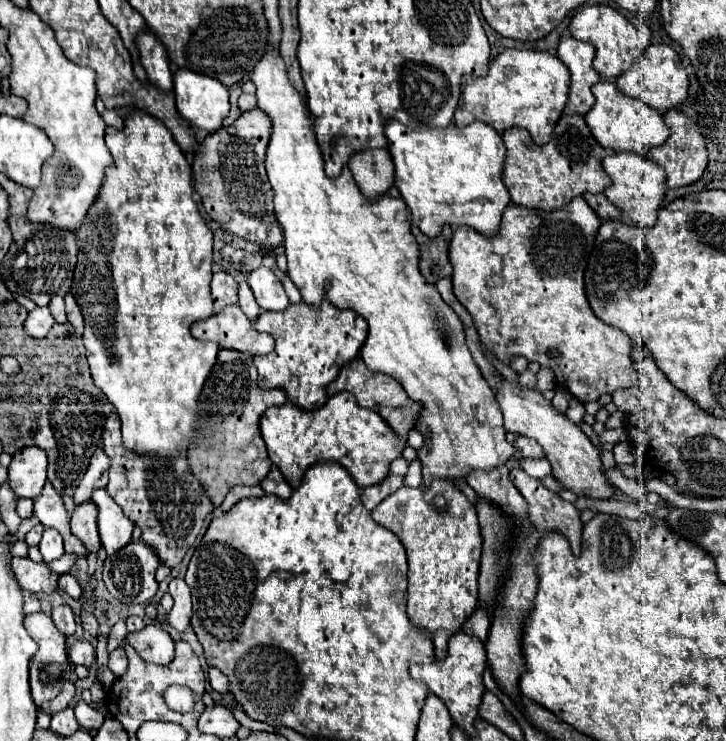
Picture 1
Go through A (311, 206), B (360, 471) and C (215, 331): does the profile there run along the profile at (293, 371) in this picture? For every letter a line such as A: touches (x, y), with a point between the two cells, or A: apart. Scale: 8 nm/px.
A: touches (343, 308)
B: touches (307, 409)
C: touches (267, 333)

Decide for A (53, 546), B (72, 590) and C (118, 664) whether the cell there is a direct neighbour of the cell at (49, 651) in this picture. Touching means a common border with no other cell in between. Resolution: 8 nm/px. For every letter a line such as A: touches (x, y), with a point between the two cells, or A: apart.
A: apart
B: apart
C: apart

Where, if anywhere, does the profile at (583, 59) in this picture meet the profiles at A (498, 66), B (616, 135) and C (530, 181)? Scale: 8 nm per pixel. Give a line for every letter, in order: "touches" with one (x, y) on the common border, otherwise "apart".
A: touches (569, 79)
B: touches (593, 95)
C: touches (573, 114)

